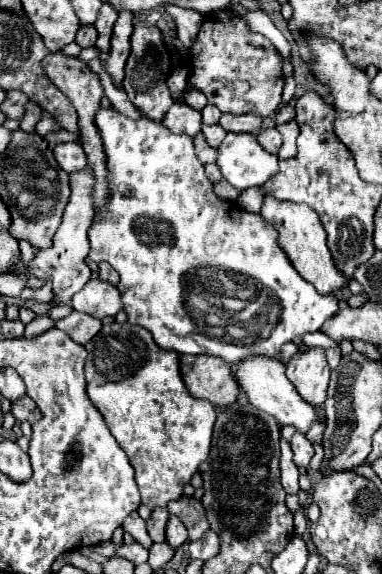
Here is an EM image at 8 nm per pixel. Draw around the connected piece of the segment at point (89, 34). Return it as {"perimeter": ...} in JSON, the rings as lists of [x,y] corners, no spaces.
{"perimeter":[[[85,24],[85,26],[81,26],[79,32],[77,32],[77,38],[75,38],[75,42],[77,42],[81,48],[93,46],[95,40],[97,40],[97,30],[95,30],[93,24]]]}

